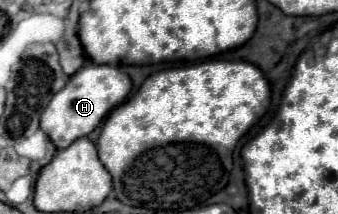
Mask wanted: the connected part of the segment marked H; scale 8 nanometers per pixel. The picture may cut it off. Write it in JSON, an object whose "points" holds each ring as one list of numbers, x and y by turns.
{"points":[[87,63,81,67,77,73,71,75,67,85,53,95,51,103,43,109,41,115,41,131,53,141,57,149,67,149,75,139,87,137,91,131,99,127,99,123,115,109,127,95,131,93,133,83,127,73,123,73,117,67,111,65,97,65,97,63]]}

